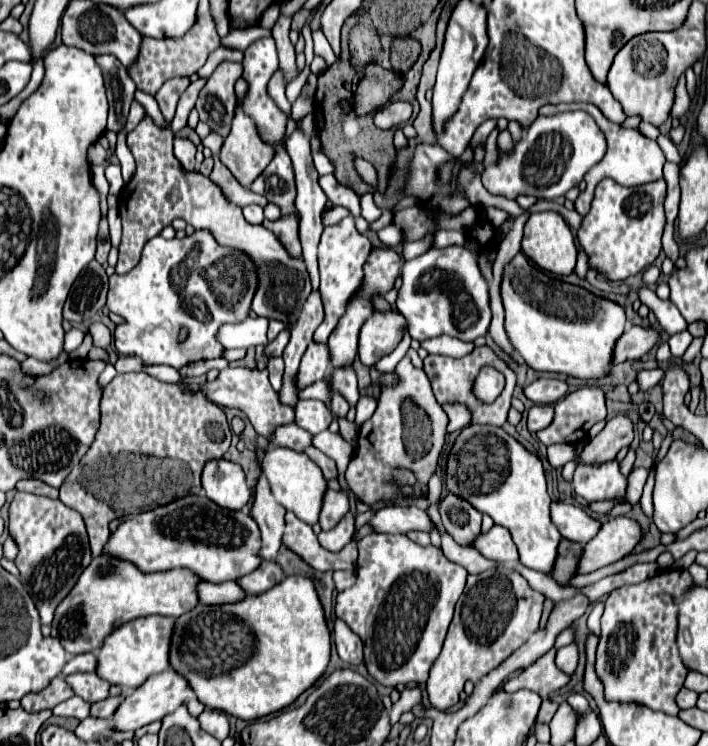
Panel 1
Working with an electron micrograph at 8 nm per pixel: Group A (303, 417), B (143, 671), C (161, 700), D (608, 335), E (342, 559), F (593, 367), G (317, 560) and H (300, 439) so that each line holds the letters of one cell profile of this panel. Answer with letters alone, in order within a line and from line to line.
A
B
C
D F
E G
H

